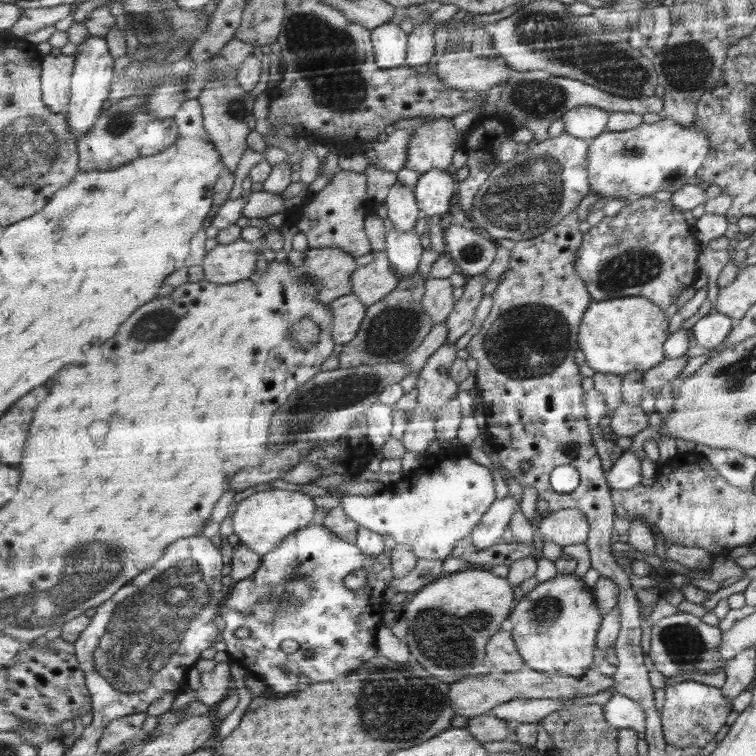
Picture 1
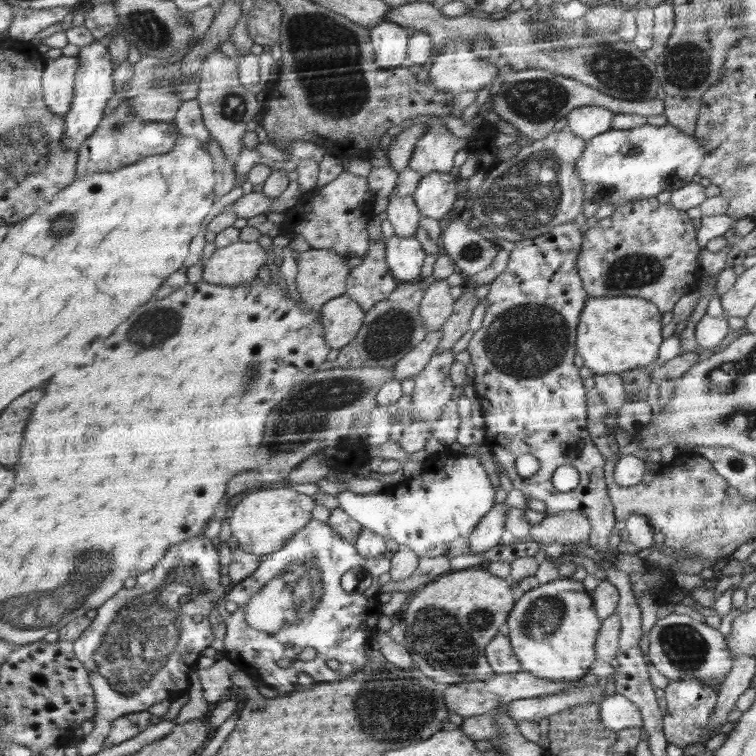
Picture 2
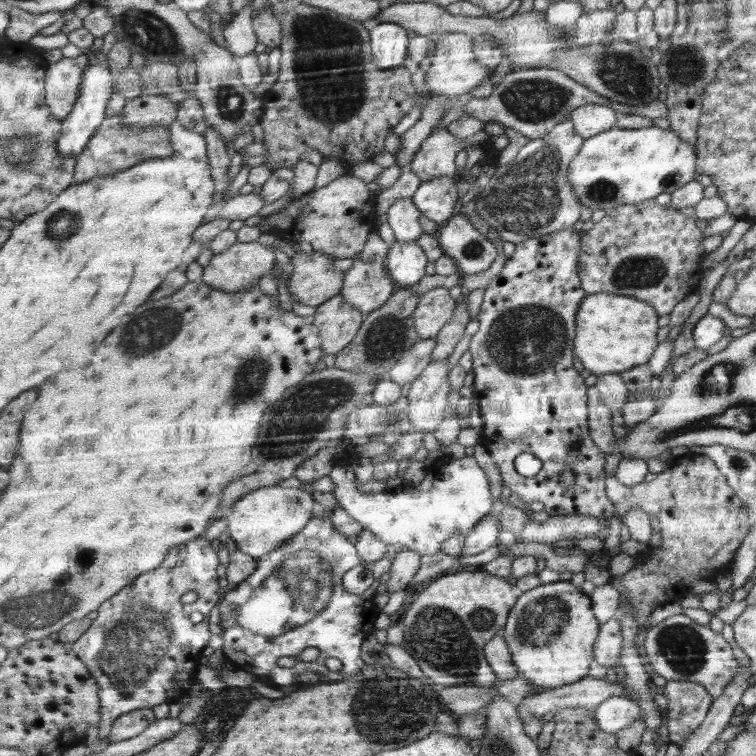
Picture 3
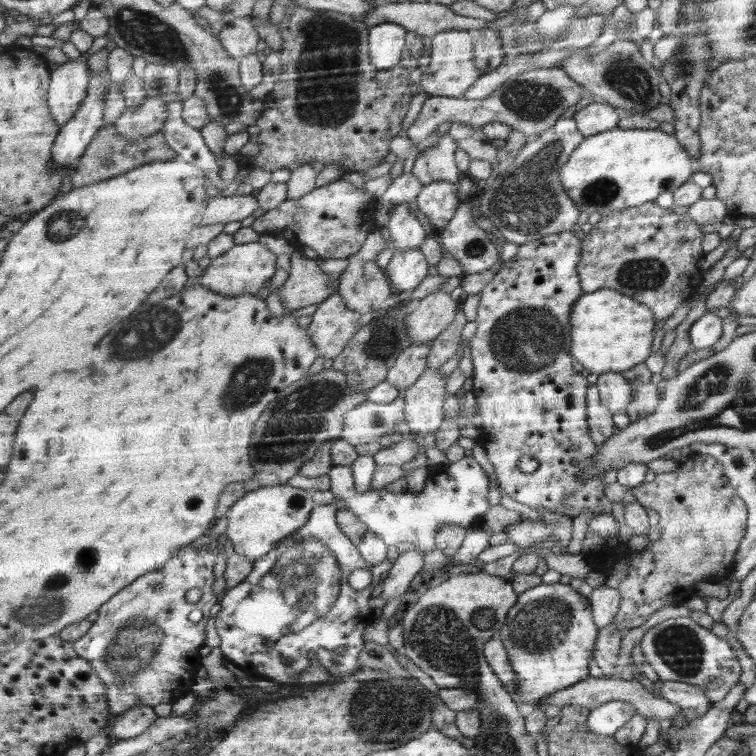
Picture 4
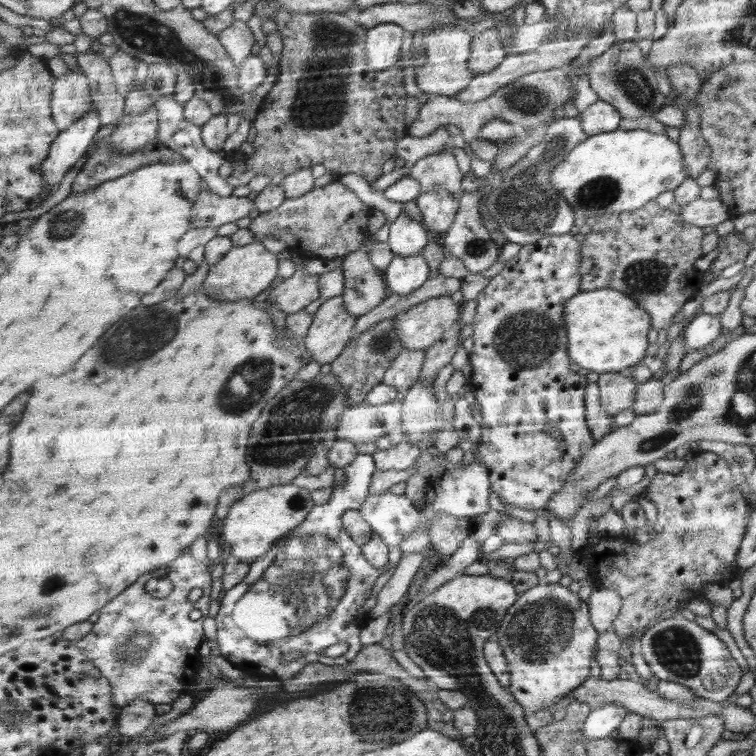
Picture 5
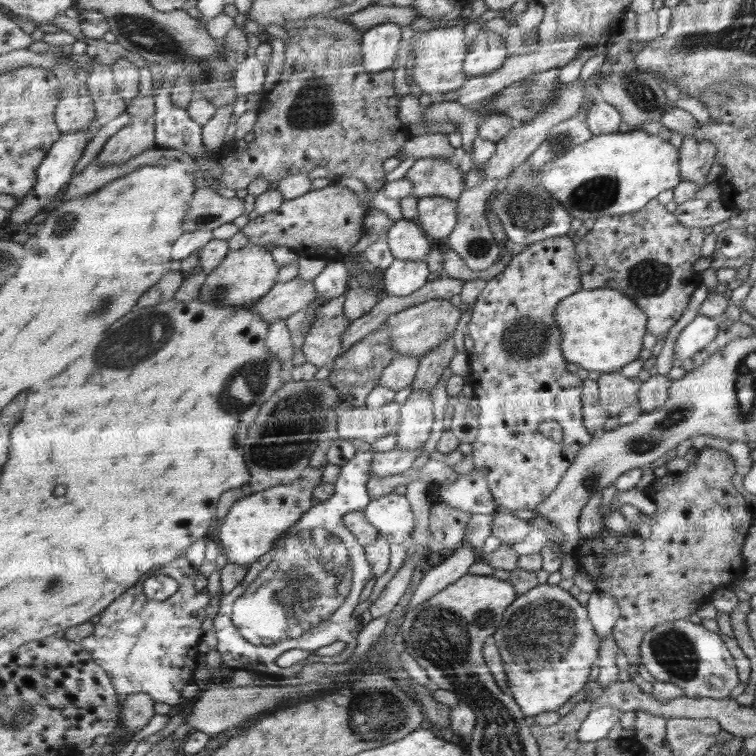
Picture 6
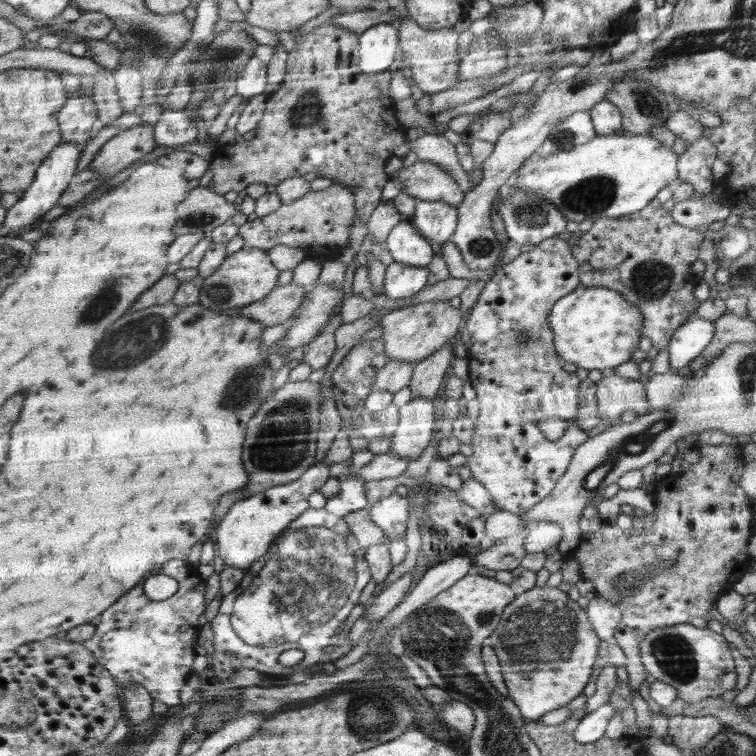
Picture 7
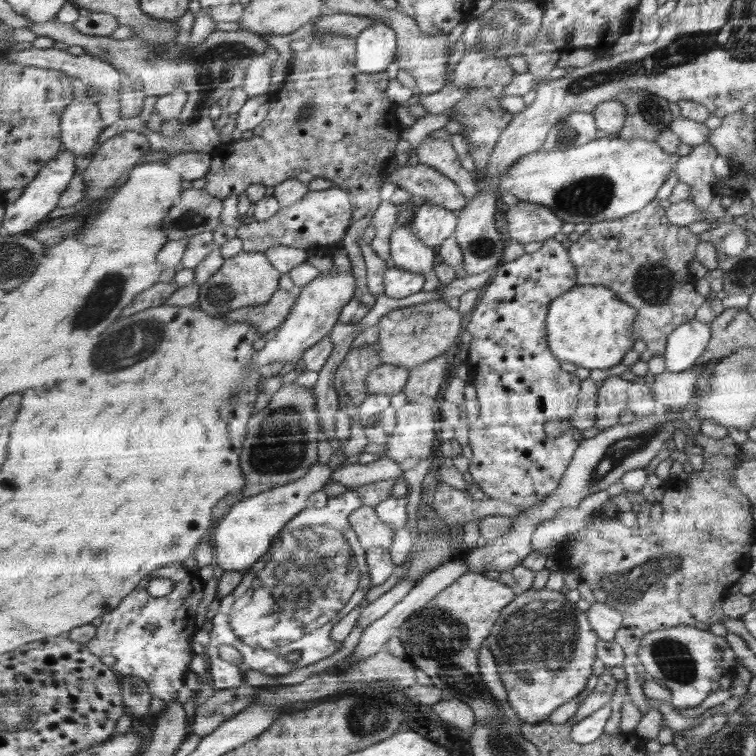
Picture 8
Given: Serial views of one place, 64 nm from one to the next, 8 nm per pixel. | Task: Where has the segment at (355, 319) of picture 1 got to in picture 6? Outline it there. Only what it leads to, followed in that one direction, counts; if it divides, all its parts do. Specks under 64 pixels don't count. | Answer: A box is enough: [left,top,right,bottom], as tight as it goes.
[302,289,351,369]

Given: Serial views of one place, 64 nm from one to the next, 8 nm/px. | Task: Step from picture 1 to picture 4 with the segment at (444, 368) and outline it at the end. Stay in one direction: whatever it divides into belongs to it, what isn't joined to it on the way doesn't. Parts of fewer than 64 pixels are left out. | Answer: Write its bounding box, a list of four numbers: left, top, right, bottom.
[405,370,448,440]

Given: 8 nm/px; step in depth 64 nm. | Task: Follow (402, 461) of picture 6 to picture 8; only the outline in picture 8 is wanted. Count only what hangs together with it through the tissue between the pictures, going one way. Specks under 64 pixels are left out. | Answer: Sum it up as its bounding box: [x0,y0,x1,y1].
[329,455,403,487]

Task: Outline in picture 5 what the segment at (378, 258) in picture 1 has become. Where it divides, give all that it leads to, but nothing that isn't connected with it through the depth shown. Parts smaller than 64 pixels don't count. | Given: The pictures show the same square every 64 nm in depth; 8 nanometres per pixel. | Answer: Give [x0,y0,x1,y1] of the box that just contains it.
[341,241,389,317]

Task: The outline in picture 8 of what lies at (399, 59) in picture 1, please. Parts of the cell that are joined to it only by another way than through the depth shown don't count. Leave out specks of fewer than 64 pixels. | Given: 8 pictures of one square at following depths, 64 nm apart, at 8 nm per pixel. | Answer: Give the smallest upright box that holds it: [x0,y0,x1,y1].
[355,22,398,74]

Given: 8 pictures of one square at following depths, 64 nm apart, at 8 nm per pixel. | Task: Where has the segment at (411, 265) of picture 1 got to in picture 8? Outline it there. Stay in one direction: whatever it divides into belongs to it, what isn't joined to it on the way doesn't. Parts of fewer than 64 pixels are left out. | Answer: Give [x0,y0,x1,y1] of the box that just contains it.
[381,266,424,299]

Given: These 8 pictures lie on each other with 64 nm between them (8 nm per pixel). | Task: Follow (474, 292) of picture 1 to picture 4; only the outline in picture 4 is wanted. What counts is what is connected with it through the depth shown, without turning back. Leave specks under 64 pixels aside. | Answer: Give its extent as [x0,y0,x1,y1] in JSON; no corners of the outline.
[425,311,466,370]

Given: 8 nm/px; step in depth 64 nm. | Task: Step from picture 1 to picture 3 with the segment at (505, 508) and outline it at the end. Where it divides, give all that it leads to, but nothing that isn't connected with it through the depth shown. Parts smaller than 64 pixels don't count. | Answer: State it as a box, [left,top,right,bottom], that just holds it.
[460,515,501,557]

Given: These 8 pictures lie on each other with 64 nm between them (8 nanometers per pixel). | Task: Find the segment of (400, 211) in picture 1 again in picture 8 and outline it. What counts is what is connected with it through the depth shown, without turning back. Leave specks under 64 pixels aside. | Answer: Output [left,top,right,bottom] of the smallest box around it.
[389,227,436,275]

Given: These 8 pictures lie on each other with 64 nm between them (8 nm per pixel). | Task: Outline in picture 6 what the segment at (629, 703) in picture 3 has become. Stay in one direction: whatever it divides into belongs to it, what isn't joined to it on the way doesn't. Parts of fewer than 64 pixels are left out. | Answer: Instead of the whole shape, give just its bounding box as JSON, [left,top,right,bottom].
[577,706,624,742]

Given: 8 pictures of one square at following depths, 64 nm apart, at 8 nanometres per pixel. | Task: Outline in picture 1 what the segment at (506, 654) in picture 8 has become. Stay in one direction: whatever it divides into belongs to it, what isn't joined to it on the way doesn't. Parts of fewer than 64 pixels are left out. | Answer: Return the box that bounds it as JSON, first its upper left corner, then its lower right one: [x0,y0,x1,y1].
[510,574,603,677]

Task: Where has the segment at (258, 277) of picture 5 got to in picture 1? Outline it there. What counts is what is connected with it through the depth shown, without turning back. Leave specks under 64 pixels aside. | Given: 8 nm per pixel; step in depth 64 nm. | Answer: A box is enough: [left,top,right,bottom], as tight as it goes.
[201,241,256,284]

